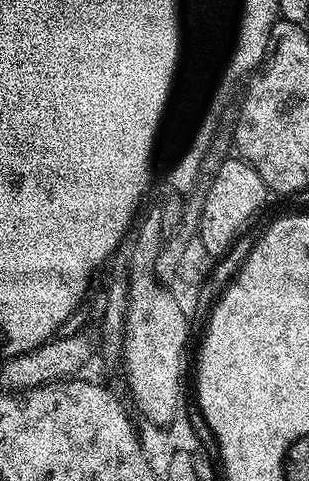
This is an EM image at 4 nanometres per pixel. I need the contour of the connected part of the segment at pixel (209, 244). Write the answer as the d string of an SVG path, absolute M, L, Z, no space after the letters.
M231 157L226 159L214 171L210 179L210 188L205 188L202 200L202 216L198 226L198 238L202 242L202 250L207 256L221 257L229 251L240 235L247 230L246 222L262 207L262 202L268 196L268 188L252 169L242 159Z

